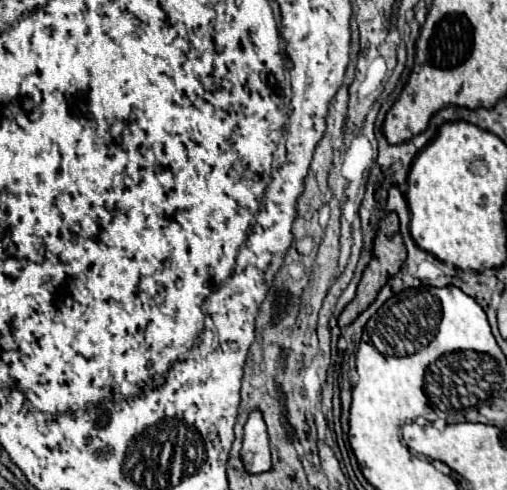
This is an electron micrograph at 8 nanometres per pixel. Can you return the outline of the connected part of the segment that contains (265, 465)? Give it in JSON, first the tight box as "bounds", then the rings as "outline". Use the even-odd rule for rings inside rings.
{"bounds":[240,412,272,474],"outline":[[[250,412],[248,416],[248,422],[244,426],[244,442],[242,442],[240,458],[248,474],[262,474],[272,470],[266,424],[260,412]]]}

